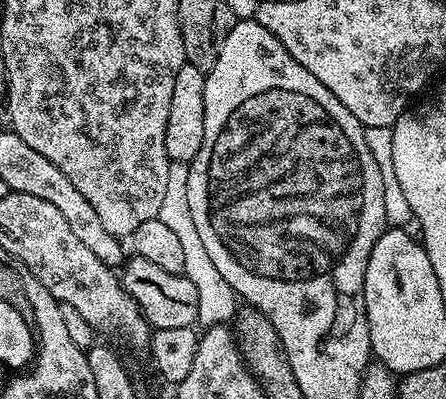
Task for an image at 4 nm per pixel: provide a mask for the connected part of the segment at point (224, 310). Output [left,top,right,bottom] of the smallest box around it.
[159,162,239,328]

